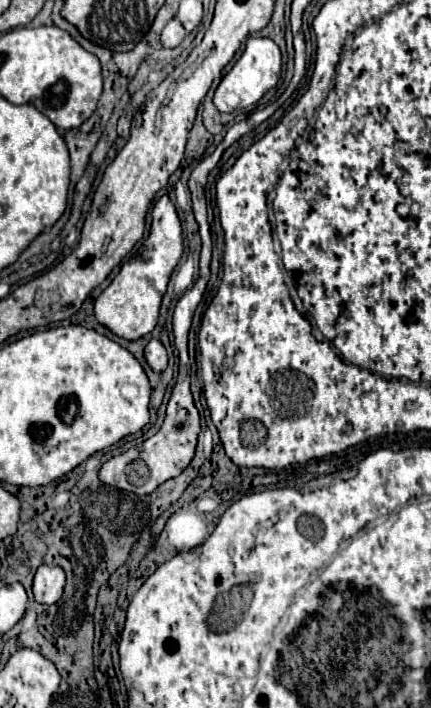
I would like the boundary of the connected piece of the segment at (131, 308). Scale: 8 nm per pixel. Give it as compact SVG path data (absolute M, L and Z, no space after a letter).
M161 196L153 206L153 222L151 232L147 240L143 242L139 254L131 260L127 260L119 274L113 278L113 282L99 294L95 300L95 318L107 326L113 334L137 340L145 334L149 334L157 326L159 318L159 306L163 300L163 294L167 290L167 282L171 278L173 268L177 266L181 254L183 254L183 236L181 236L181 222L177 216L177 210L169 196Z

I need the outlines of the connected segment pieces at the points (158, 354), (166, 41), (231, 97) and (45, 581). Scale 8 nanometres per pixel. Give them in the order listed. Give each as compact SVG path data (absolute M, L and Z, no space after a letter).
M151 340L147 346L145 346L145 360L147 364L155 370L155 372L161 372L165 370L167 366L167 352L163 348L163 344L159 340Z
M173 18L161 32L161 46L163 48L175 48L185 38L185 28L181 28L181 22Z
M249 36L245 44L245 52L235 62L235 66L223 76L221 84L215 90L213 104L219 112L233 112L243 110L247 106L253 106L267 90L271 90L281 74L281 52L279 46L271 38L255 38Z
M39 566L33 580L33 596L39 604L53 604L53 600L61 598L65 586L65 572L57 566Z

